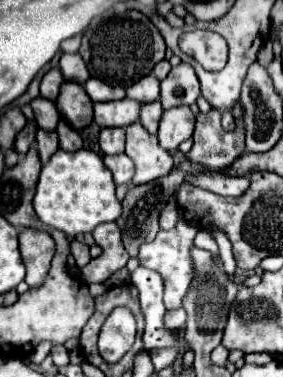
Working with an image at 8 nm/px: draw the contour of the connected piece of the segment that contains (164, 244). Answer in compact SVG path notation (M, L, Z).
M180 218L172 230L160 230L152 242L140 246L140 254L138 254L140 264L144 268L156 270L164 278L164 306L168 310L180 308L182 298L186 296L186 290L190 286L192 270L194 270L194 264L190 258L190 248L194 246L196 234L198 234L198 228L194 228L194 224L186 224L186 220Z

